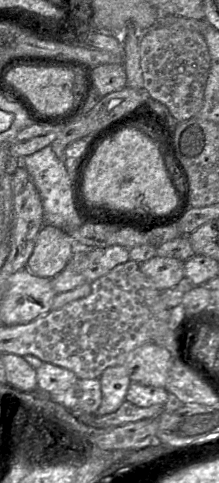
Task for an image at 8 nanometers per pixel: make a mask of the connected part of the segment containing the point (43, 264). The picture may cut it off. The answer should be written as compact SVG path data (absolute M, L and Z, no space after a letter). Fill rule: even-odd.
M45 224L36 237L26 269L35 276L52 279L63 271L75 250L76 244L68 233Z

